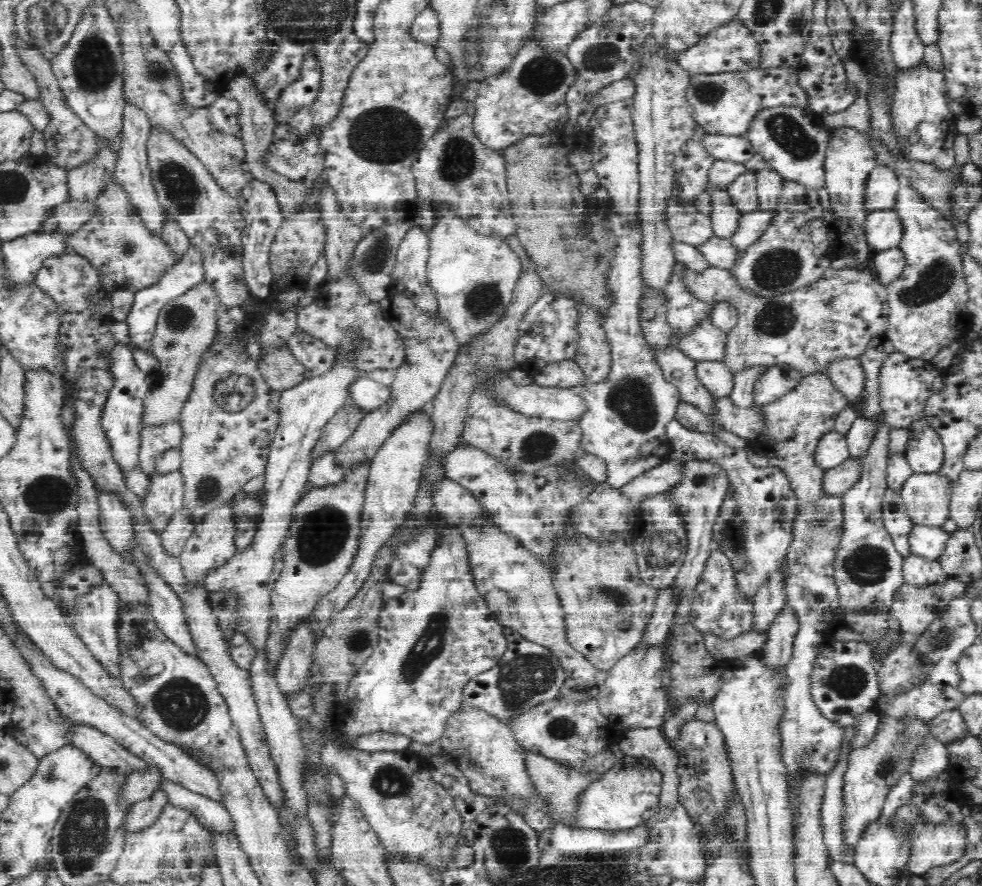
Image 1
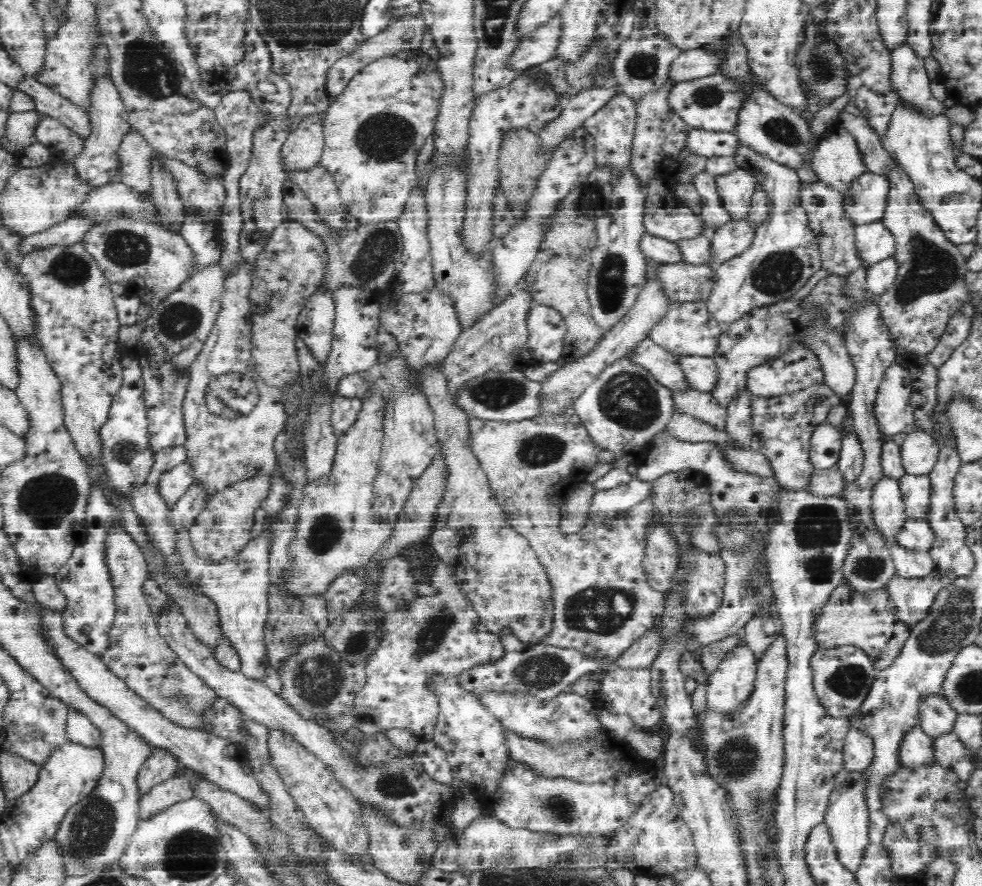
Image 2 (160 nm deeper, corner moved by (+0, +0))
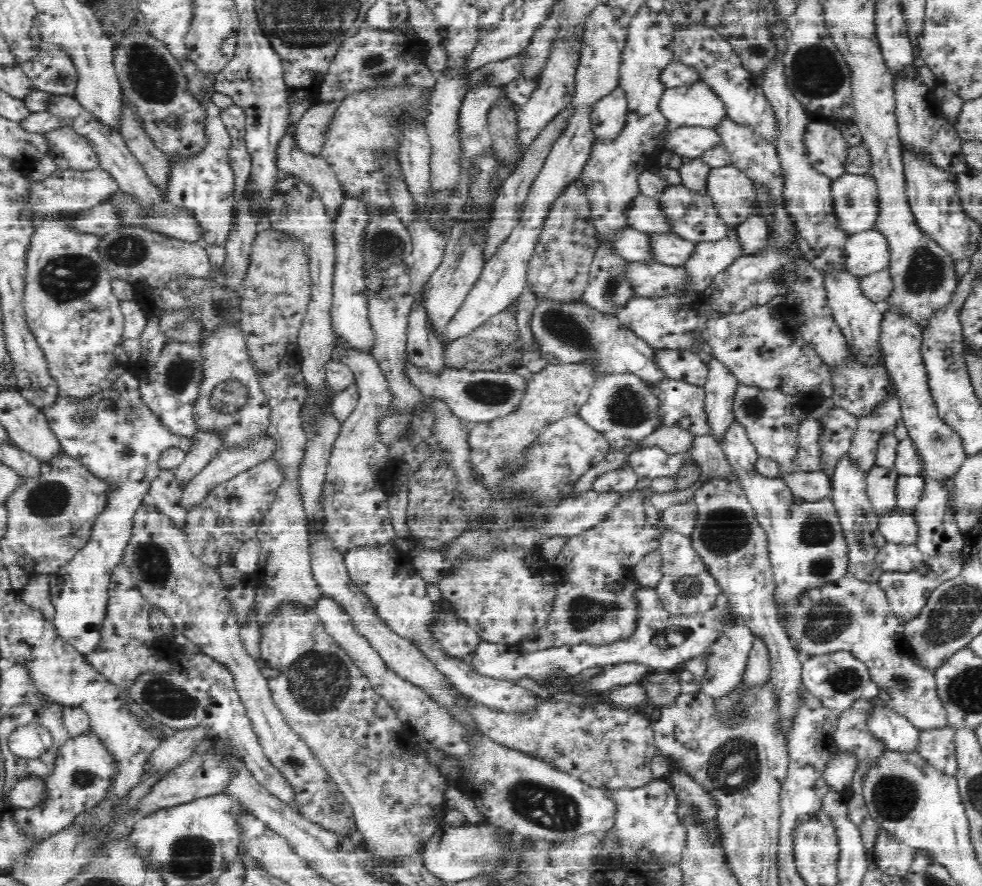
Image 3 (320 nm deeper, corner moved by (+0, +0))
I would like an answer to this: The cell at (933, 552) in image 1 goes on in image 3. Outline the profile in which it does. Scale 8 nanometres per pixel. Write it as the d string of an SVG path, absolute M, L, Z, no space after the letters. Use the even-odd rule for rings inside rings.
M894 512L894 516L886 516L879 520L880 533L889 541L898 545L914 546L920 542L920 526L916 518L908 512Z

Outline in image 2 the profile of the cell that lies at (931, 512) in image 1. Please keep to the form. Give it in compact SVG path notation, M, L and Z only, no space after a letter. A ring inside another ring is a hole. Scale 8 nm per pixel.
M907 473L899 484L908 518L928 520L932 516L932 479Z

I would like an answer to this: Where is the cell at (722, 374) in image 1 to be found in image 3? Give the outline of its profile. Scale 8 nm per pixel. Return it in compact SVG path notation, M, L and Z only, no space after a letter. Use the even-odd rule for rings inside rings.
M659 350L656 362L670 379L704 386L709 366L698 352Z

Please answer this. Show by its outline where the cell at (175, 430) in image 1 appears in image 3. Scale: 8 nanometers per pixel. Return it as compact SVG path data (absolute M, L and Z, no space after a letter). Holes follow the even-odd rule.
M156 317L148 320L140 332L140 364L134 368L137 385L144 402L156 415L162 427L172 435L191 439L196 433L196 423L192 418L192 404L198 396L198 384L202 380L202 355L200 349L188 344L169 341L158 328Z

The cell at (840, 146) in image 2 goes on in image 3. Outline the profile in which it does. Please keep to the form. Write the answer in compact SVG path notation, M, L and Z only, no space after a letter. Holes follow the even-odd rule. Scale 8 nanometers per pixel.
M814 120L808 128L806 148L812 168L829 179L836 180L847 173L850 143L831 124Z

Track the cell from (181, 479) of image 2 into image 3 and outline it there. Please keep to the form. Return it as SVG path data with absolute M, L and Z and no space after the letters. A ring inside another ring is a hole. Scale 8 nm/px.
M197 431L191 438L185 459L175 469L174 477L180 488L184 488L186 482L191 482L216 456L220 446L220 439L216 435Z

